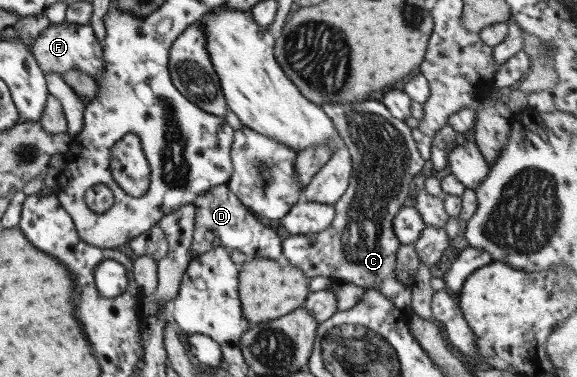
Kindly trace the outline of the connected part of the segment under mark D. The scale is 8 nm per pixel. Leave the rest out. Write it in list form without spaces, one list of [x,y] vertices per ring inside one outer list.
[[[225,184],[211,187],[209,191],[197,195],[192,201],[194,205],[194,229],[192,232],[189,257],[195,258],[213,247],[224,247],[228,252],[233,249],[241,251],[248,259],[261,258],[281,260],[281,232],[262,225],[246,207],[239,202],[235,194]]]

